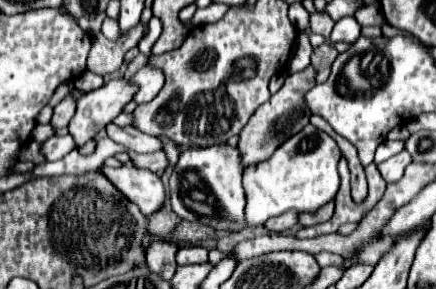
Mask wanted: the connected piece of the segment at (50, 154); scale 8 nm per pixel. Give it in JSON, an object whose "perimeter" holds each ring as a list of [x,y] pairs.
{"perimeter":[[[69,134],[67,136],[51,136],[49,140],[45,140],[41,144],[41,154],[45,156],[45,160],[55,162],[55,160],[61,160],[65,154],[69,154],[73,148],[75,148],[75,142]]]}

